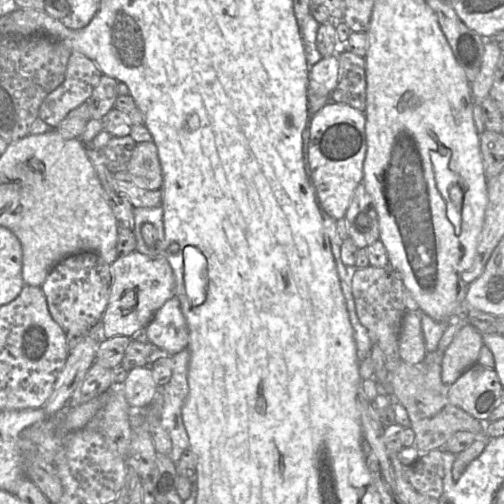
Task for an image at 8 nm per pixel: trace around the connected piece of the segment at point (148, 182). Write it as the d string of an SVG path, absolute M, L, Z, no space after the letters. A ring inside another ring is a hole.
M138 143L133 151L127 171L135 178L135 182L148 190L161 189L163 173L155 143Z

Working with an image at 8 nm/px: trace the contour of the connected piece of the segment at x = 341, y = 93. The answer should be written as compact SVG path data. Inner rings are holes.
M338 48L338 82L330 94L330 102L344 103L364 111L366 104L365 58Z

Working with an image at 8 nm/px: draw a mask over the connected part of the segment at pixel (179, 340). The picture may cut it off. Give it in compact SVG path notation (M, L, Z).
M176 296L167 300L154 314L141 336L170 356L188 347L188 327Z

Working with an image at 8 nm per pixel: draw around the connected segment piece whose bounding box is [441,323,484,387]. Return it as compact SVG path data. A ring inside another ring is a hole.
M470 323L458 330L445 350L441 364L442 382L447 387L478 362L483 345L483 336Z

